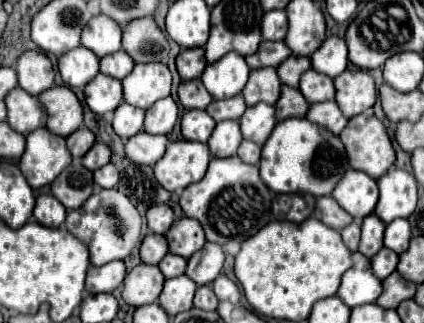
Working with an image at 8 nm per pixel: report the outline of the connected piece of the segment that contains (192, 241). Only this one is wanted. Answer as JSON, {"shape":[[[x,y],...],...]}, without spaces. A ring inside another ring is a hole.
{"shape":[[[182,218],[176,220],[174,226],[166,232],[166,240],[172,254],[178,254],[182,258],[190,258],[194,252],[198,252],[206,238],[202,234],[202,226],[194,222],[194,218]]]}

